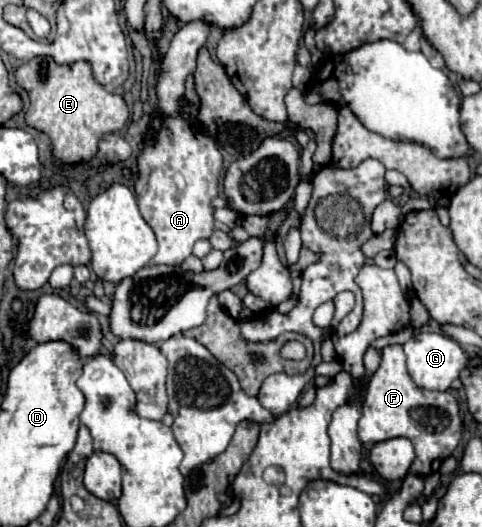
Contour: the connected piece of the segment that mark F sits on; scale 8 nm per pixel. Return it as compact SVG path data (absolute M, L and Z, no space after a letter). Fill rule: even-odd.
M400 344L384 346L380 354L382 362L370 378L362 400L358 438L364 444L376 444L398 436L408 438L416 448L412 472L418 476L428 476L440 468L442 460L448 458L460 442L462 418L458 402L450 392L430 392L418 388L406 372L406 356Z

